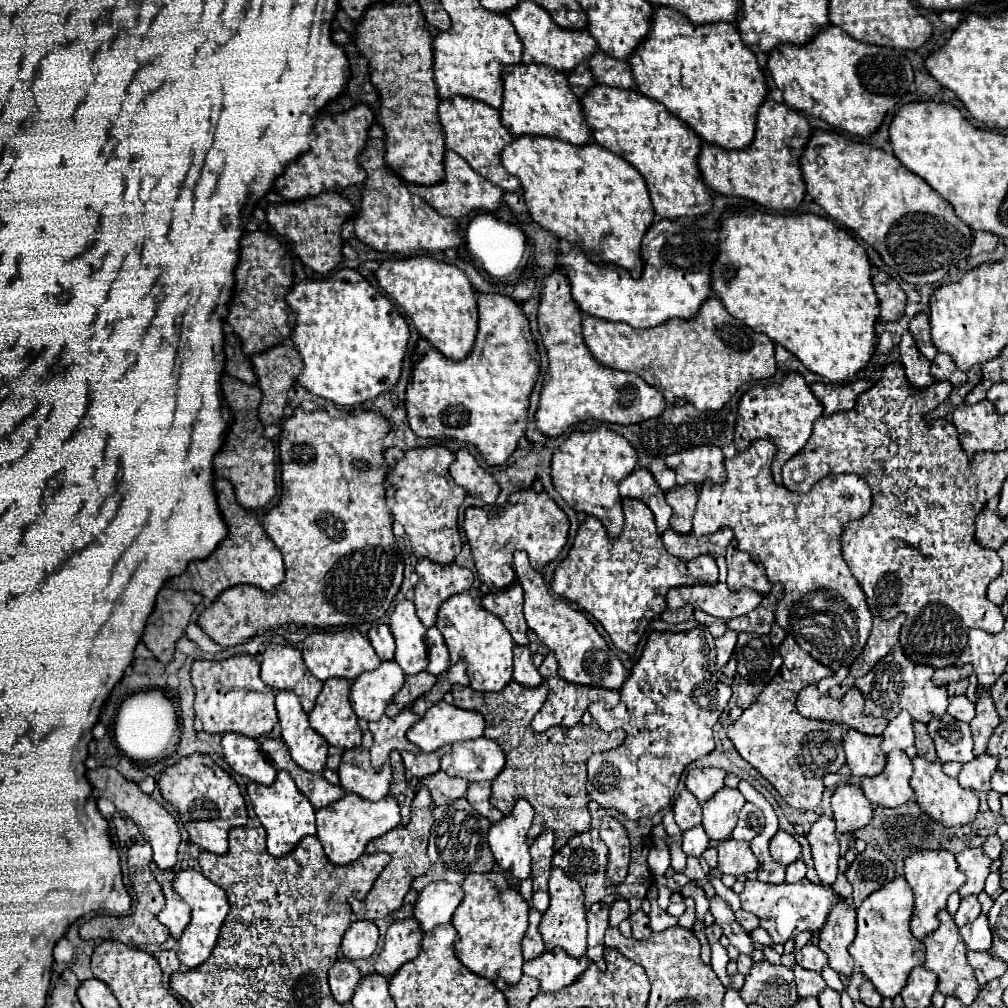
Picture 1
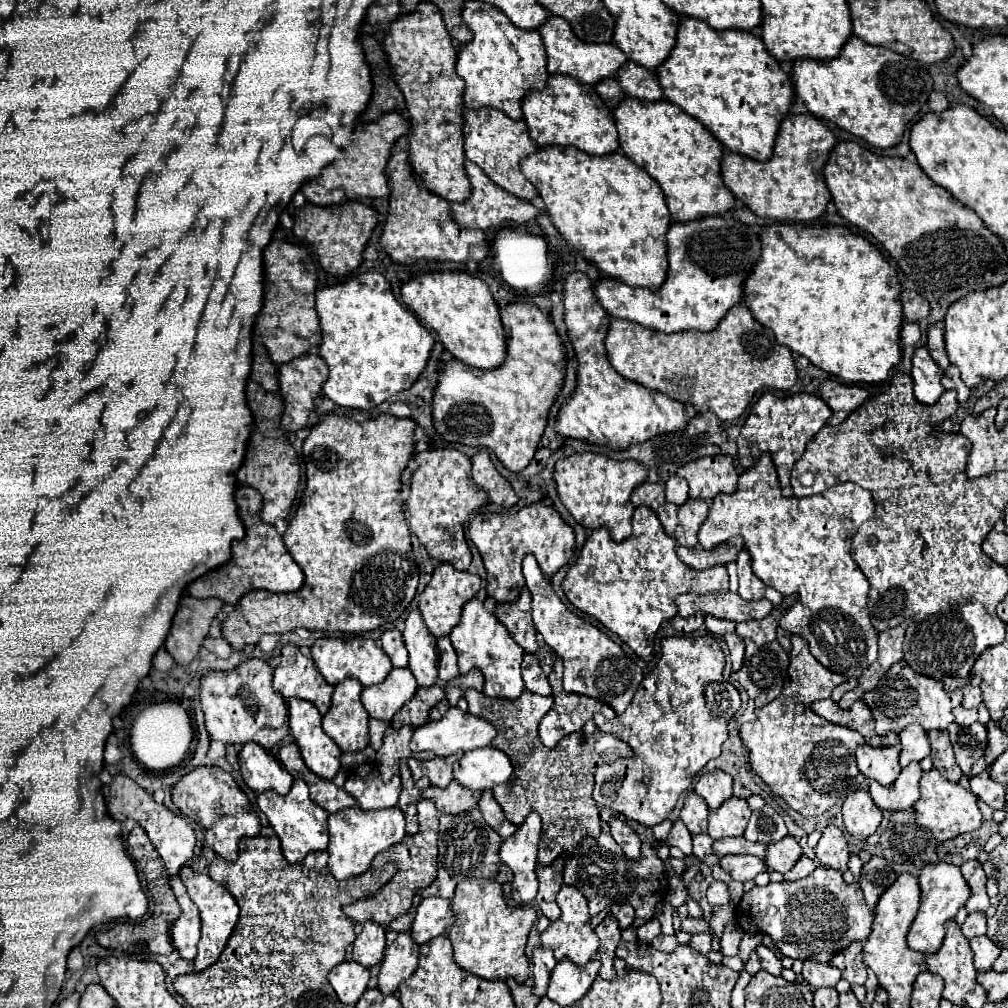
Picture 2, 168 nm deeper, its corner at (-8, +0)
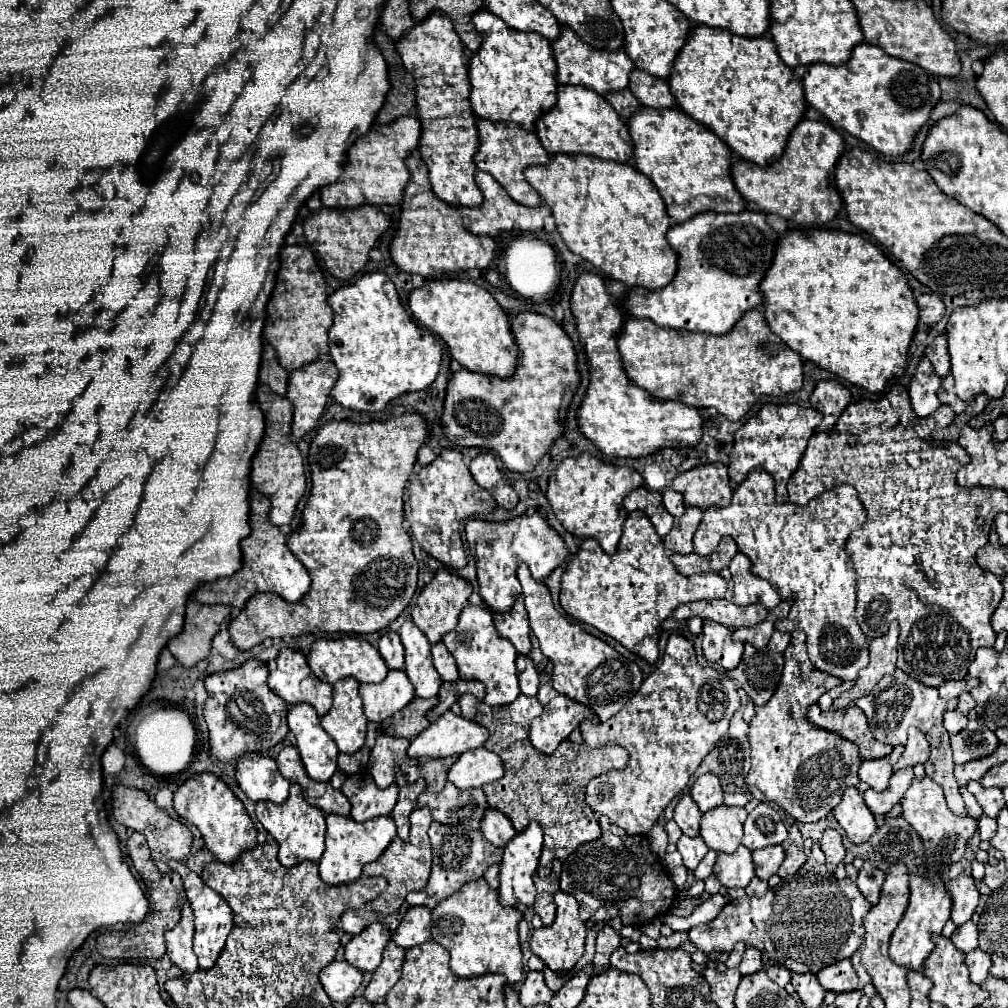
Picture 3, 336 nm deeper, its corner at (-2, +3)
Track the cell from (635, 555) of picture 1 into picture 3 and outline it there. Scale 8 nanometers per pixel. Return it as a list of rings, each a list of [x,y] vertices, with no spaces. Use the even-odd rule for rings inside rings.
[[[631,512],[623,524],[623,536],[613,556],[601,552],[597,540],[583,540],[579,552],[567,564],[561,578],[561,608],[579,622],[621,642],[647,662],[659,658],[659,626],[679,604],[695,600],[725,598],[727,582],[719,574],[693,574],[685,578],[675,572],[663,540],[643,512]]]

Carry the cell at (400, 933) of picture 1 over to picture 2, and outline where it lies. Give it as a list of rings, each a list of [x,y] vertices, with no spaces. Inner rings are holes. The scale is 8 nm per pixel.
[[[403,931],[397,935],[397,939],[385,949],[385,957],[381,961],[381,973],[379,973],[379,989],[389,995],[395,993],[399,983],[405,981],[419,963],[419,945],[413,943],[411,931]]]

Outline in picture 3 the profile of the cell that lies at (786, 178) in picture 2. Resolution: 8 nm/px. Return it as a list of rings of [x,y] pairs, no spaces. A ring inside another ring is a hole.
[[[801,120],[791,132],[789,144],[781,160],[771,166],[757,166],[753,162],[737,160],[731,168],[733,182],[741,196],[755,202],[763,212],[779,214],[801,226],[827,224],[843,208],[843,198],[835,186],[835,164],[845,150],[845,140],[831,124]]]

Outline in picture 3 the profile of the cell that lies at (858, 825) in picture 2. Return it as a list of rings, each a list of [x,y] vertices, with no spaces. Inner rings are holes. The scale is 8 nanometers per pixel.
[[[847,788],[843,792],[843,800],[837,808],[833,808],[833,816],[853,844],[867,842],[869,836],[877,830],[877,822],[857,788]]]

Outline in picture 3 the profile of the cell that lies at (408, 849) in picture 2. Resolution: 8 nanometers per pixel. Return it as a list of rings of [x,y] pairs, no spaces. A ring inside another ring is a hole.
[[[429,808],[413,810],[411,812],[411,834],[409,834],[409,840],[403,842],[403,840],[395,838],[387,846],[387,850],[381,854],[381,858],[377,858],[375,862],[367,864],[363,868],[365,876],[385,876],[389,886],[387,886],[385,892],[381,892],[381,896],[377,896],[367,906],[363,906],[359,910],[347,910],[341,916],[341,924],[343,924],[343,930],[347,934],[359,934],[369,924],[379,922],[379,920],[387,918],[389,914],[395,914],[399,910],[399,906],[403,904],[407,892],[425,888],[425,884],[429,880],[429,872],[431,872],[431,842],[429,842],[429,836],[427,836],[429,826],[431,826],[431,812],[429,812]]]

